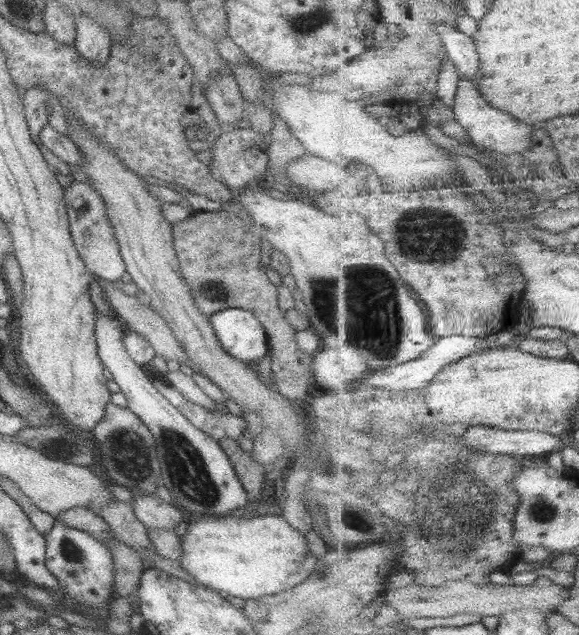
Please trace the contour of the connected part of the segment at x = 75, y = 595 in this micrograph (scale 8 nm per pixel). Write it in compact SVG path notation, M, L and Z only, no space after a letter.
M57 520L51 531L46 536L47 549L45 549L45 566L51 574L59 580L60 595L67 595L74 603L85 603L91 607L103 608L105 604L111 603L111 593L115 593L115 563L111 551L93 535L81 534L74 527L71 527Z

